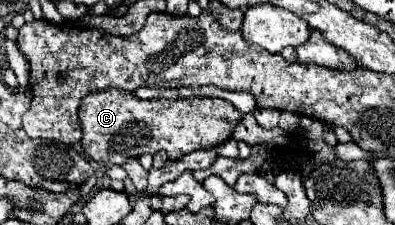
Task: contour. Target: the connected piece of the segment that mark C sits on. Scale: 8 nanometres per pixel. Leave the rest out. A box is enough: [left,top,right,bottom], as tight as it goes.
[79,90,241,168]

